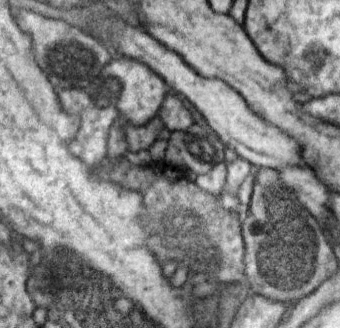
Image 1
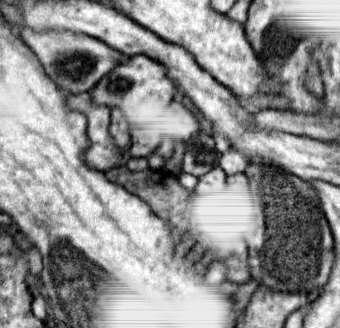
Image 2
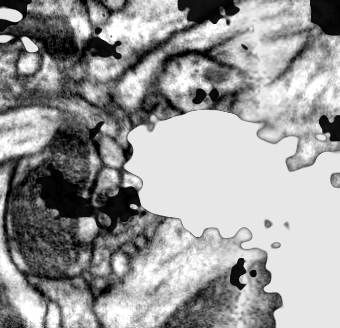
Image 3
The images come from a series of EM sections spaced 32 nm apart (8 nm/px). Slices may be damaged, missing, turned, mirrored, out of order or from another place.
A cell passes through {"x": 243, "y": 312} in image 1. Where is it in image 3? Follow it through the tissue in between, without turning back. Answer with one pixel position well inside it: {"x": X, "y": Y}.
{"x": 73, "y": 297}

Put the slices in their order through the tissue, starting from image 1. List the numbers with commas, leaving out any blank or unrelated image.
1, 2, 3

